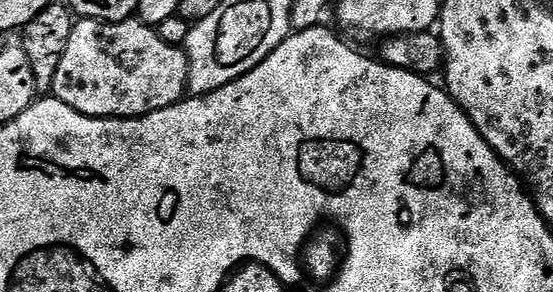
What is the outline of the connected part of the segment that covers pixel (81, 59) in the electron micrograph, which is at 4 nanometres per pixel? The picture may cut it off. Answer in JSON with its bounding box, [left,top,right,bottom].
[52,17,189,118]

